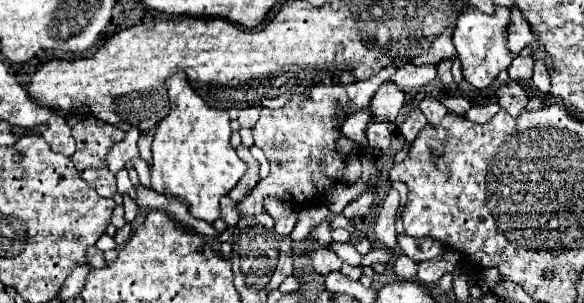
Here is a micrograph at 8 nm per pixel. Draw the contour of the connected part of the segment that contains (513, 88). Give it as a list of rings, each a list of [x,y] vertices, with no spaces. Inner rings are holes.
[[[508,81],[498,89],[498,103],[512,115],[518,117],[528,103],[528,95],[526,91],[520,87],[520,83],[516,81]]]

